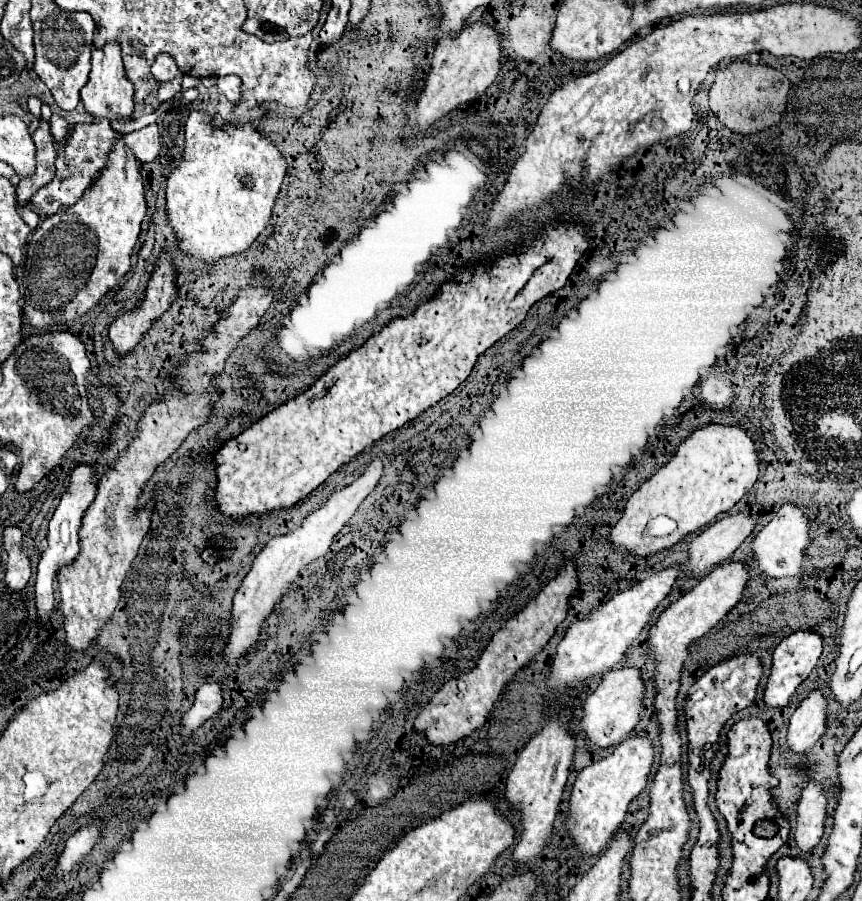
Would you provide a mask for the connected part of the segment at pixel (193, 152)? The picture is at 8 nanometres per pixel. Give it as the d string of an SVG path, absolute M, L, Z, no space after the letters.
M190 111L184 131L184 155L166 183L166 213L178 247L186 257L196 257L198 261L218 261L226 255L242 253L256 241L272 217L272 207L286 175L286 159L252 125L216 125L214 119L206 119L198 111Z

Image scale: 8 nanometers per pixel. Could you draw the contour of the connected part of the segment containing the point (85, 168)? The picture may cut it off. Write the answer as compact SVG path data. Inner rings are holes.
M108 119L74 125L70 135L64 141L66 145L58 149L54 179L30 199L34 205L34 211L40 215L54 215L58 209L74 205L82 197L84 189L88 189L88 185L92 183L92 177L96 177L96 173L100 173L100 169L104 169L104 161L106 161L108 153L112 151L112 145L116 145L118 137L120 137L120 133L116 129L112 129Z

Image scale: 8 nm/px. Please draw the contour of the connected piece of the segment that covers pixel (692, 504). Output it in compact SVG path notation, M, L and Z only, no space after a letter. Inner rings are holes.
M706 425L702 429L696 429L676 451L676 455L668 461L668 465L660 467L658 473L654 473L648 481L644 481L636 493L630 495L626 501L624 513L620 521L612 527L608 539L610 545L614 547L616 553L624 557L650 557L654 553L660 553L664 549L670 549L676 545L680 539L684 539L688 533L694 533L706 525L710 525L720 513L732 509L742 495L756 483L758 477L758 455L754 451L752 439L740 429L740 427L730 427L730 425ZM658 515L668 517L668 535L666 537L646 537L642 535L646 523Z

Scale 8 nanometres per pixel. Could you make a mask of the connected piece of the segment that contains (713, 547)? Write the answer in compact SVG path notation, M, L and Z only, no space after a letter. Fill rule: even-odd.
M730 515L718 519L714 525L704 529L700 535L692 537L688 543L686 569L688 575L704 575L724 563L752 533L756 519L752 515Z

